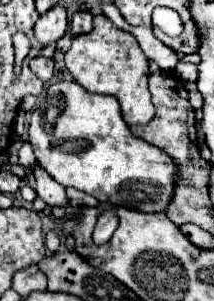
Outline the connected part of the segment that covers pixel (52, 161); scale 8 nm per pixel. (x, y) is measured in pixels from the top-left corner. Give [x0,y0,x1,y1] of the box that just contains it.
[30,82,176,212]

